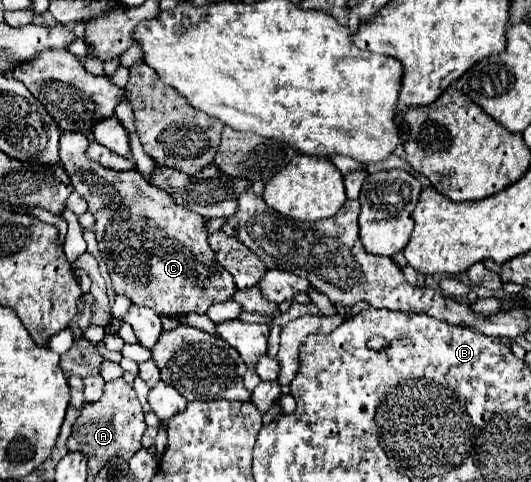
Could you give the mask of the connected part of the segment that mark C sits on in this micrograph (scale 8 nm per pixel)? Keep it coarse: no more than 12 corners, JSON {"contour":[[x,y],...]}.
{"contour":[[60,161],[96,217],[116,295],[204,315],[238,289],[204,217],[136,169]]}

